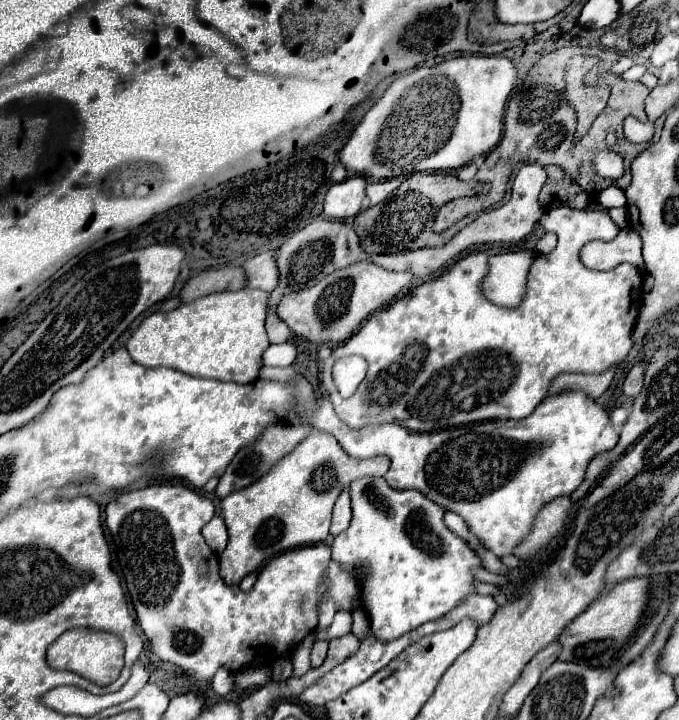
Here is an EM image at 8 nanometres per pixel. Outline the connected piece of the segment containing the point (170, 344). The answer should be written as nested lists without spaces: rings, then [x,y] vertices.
[[[260,289],[210,293],[174,311],[148,315],[130,335],[126,349],[144,367],[172,367],[192,377],[252,383],[258,379],[260,357],[270,345],[264,329],[266,303],[268,293]]]

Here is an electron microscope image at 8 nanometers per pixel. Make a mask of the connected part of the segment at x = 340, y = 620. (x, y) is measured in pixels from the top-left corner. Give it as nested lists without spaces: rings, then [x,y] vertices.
[[[340,611],[336,613],[334,621],[332,621],[332,627],[328,629],[328,633],[316,633],[316,639],[326,639],[330,641],[332,637],[340,637],[340,635],[346,635],[352,627],[352,611]]]

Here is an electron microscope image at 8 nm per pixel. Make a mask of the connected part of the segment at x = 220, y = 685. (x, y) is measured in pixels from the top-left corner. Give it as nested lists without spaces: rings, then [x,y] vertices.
[[[220,669],[216,673],[216,677],[212,679],[212,691],[220,691],[220,695],[226,695],[232,691],[232,685],[234,685],[234,675],[232,673],[226,673],[224,669]]]

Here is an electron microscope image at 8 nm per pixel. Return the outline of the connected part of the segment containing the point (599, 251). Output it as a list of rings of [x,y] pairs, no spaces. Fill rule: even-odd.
[[[624,227],[616,239],[604,243],[604,241],[592,241],[588,243],[580,253],[582,263],[588,269],[614,269],[622,263],[630,263],[636,269],[644,271],[644,259],[642,259],[642,241],[640,237],[630,229]]]

